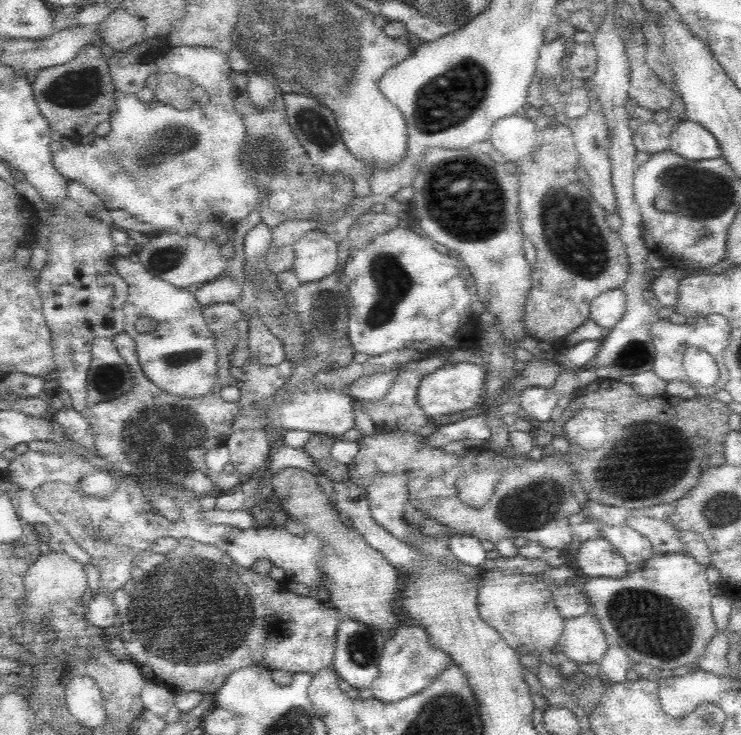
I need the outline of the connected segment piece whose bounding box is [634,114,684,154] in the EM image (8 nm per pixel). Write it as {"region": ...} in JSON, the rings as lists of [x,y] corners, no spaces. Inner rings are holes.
{"region":[[[670,114],[664,124],[656,122],[644,122],[636,132],[634,132],[634,146],[638,152],[650,152],[658,154],[662,150],[670,148],[670,136],[674,128],[682,122],[684,118],[680,114]]]}

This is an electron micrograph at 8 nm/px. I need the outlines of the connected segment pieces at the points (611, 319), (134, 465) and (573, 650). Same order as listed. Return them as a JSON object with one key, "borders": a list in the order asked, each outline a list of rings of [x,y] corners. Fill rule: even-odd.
{"borders":[[[[624,288],[608,290],[590,302],[590,320],[594,320],[602,330],[612,330],[624,316],[626,292]]],[[[124,332],[114,336],[112,340],[124,362],[130,366],[134,384],[126,394],[92,406],[92,448],[98,450],[98,456],[114,464],[114,470],[118,470],[124,478],[132,478],[134,474],[138,476],[138,482],[148,488],[162,486],[164,490],[168,484],[180,482],[180,478],[190,472],[208,474],[210,470],[206,464],[206,454],[228,440],[234,420],[244,416],[248,408],[272,400],[276,390],[280,390],[292,374],[292,362],[284,360],[278,366],[264,366],[252,364],[252,358],[248,358],[248,362],[244,364],[244,380],[232,380],[226,372],[226,356],[220,354],[218,382],[210,388],[210,392],[196,398],[180,398],[162,390],[144,374],[138,360],[136,340],[132,340]],[[228,384],[236,384],[242,392],[234,404],[220,398],[220,390]]],[[[584,614],[564,622],[564,632],[554,650],[566,654],[580,666],[592,668],[602,664],[604,654],[610,652],[610,644],[598,618],[594,614]]]]}

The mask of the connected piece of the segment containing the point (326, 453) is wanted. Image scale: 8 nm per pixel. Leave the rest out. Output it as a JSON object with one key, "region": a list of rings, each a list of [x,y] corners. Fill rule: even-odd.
{"region":[[[314,434],[308,444],[304,446],[304,450],[314,458],[316,466],[326,472],[328,478],[334,478],[336,482],[342,482],[342,480],[350,480],[350,468],[336,462],[332,458],[332,444],[334,444],[334,438],[332,436],[326,436],[326,434]]]}

